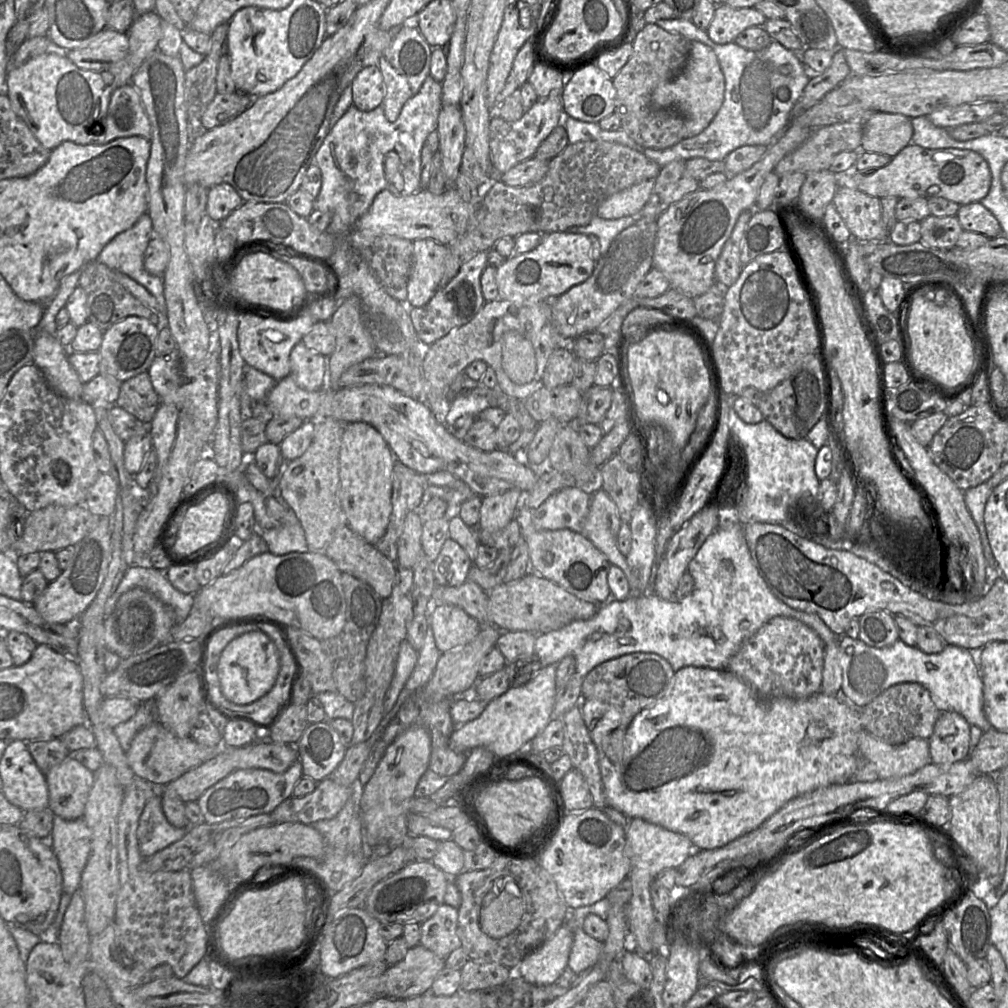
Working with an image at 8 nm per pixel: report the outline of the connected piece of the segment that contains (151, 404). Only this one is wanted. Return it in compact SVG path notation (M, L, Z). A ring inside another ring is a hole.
M147 371L141 372L120 385L115 404L149 424L160 404L160 399L151 384Z

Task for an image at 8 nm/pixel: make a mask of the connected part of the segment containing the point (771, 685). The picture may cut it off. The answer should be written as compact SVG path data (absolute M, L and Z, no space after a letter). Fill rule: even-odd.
M774 617L747 639L728 664L728 670L746 682L762 698L804 699L821 690L825 644L799 620Z

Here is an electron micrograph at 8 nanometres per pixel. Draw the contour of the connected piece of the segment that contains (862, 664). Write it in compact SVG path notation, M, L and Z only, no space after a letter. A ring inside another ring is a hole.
M839 636L839 662L842 668L842 693L858 707L864 707L889 687L900 683L919 683L930 693L931 699L940 712L954 711L961 714L970 725L979 727L983 732L992 729L983 710L983 683L980 669L975 664L966 648L946 645L940 653L926 654L917 646L909 646L900 639L892 645L875 648L865 644L860 639L849 636Z

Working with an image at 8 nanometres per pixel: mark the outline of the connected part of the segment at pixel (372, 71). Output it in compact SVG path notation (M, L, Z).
M377 65L363 68L350 84L353 106L363 112L374 110L384 99L383 76Z

